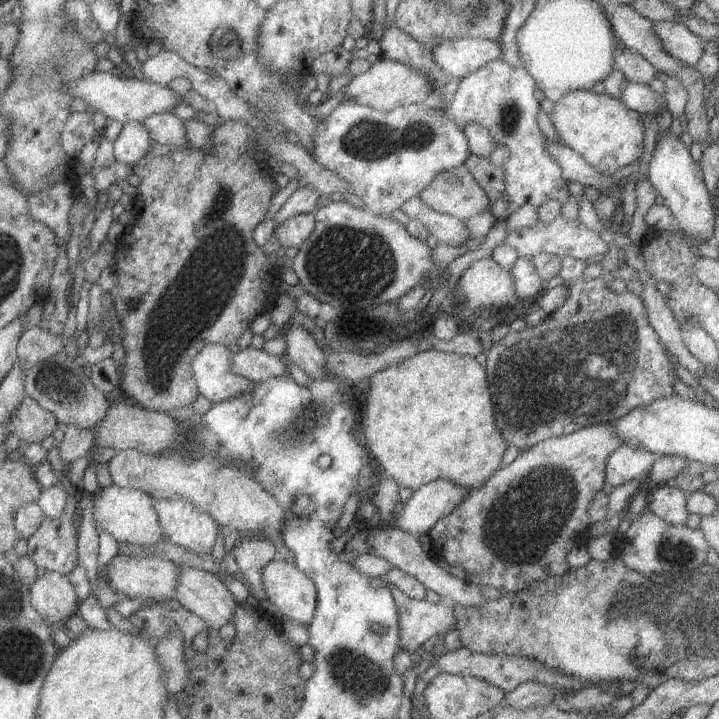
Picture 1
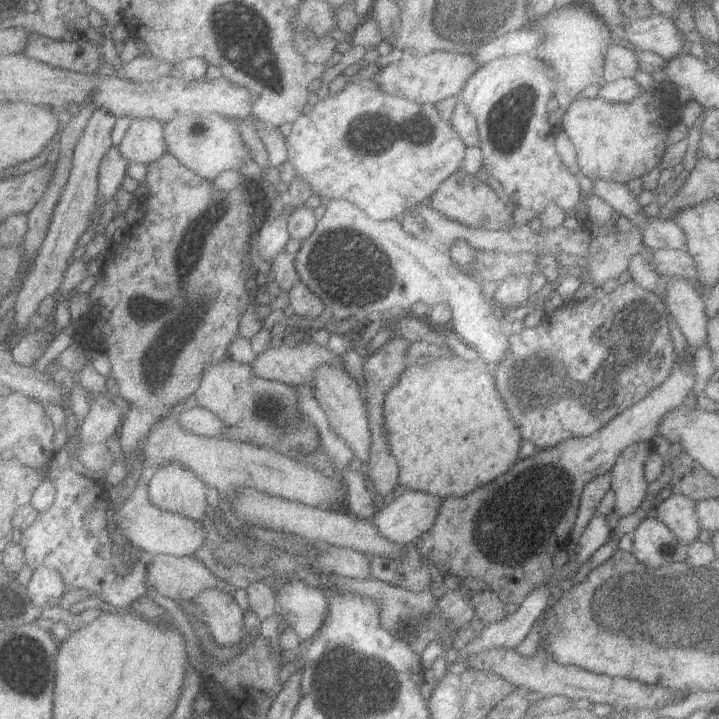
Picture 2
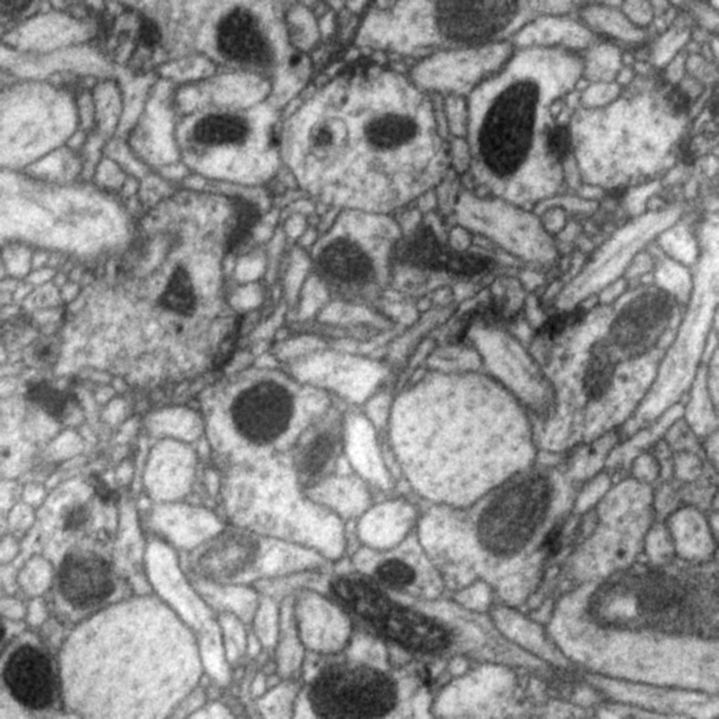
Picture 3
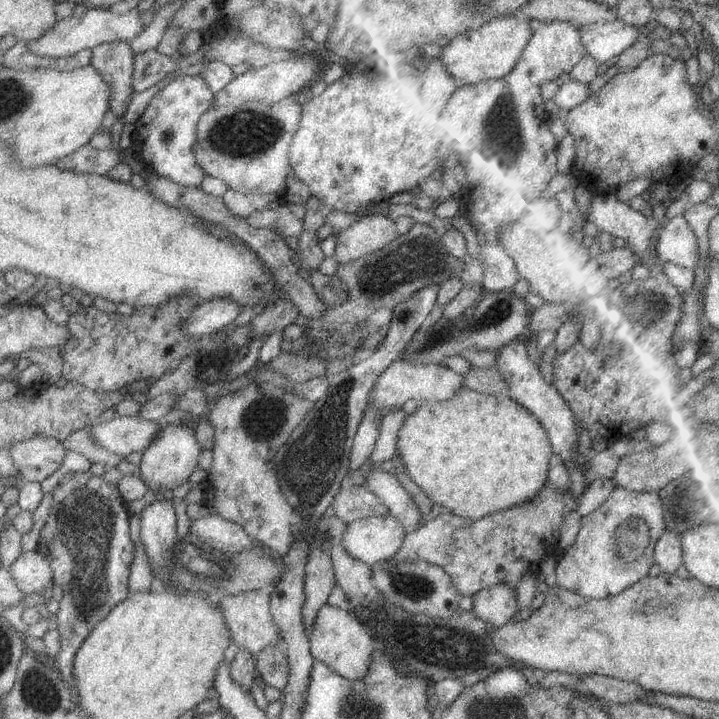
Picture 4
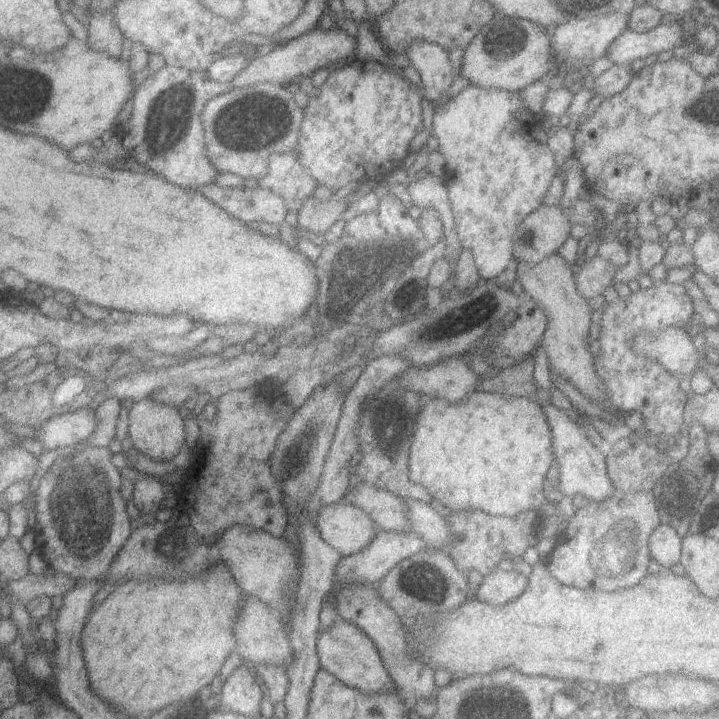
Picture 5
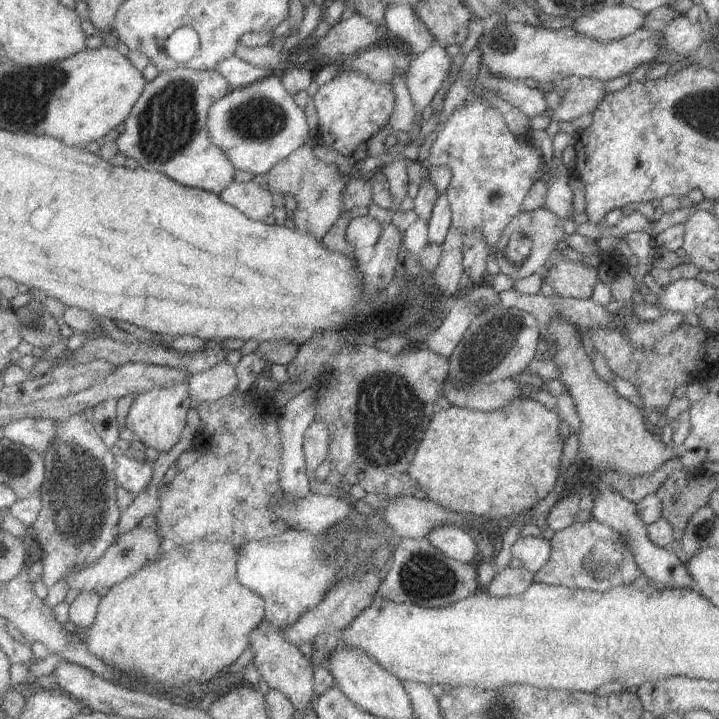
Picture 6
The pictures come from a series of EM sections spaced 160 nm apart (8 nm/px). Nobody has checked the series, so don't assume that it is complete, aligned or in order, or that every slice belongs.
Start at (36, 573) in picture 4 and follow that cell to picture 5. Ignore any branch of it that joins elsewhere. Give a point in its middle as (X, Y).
(12, 563)

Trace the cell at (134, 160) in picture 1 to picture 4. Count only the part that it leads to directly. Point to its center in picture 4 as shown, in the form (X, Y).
(165, 138)

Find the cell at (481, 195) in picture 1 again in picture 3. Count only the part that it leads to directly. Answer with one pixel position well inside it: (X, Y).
(520, 234)

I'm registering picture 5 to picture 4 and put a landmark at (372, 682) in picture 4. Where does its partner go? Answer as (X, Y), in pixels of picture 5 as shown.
(367, 675)

